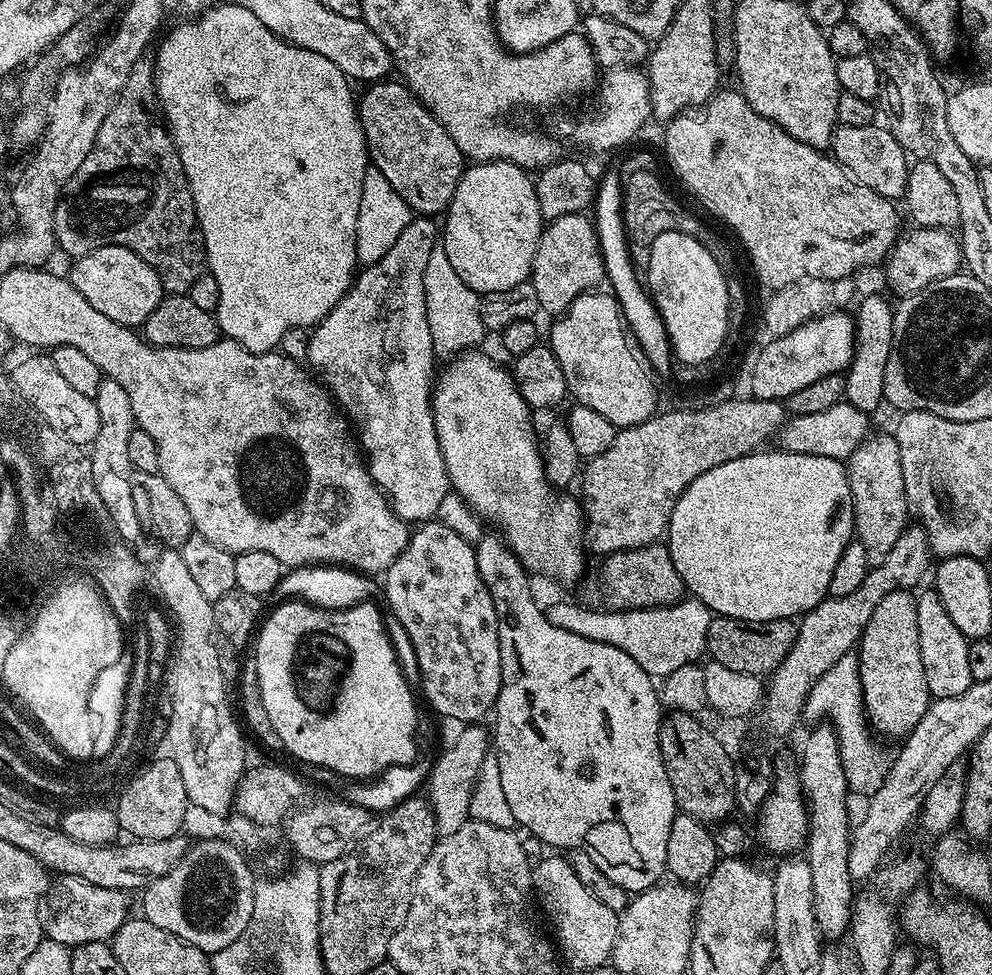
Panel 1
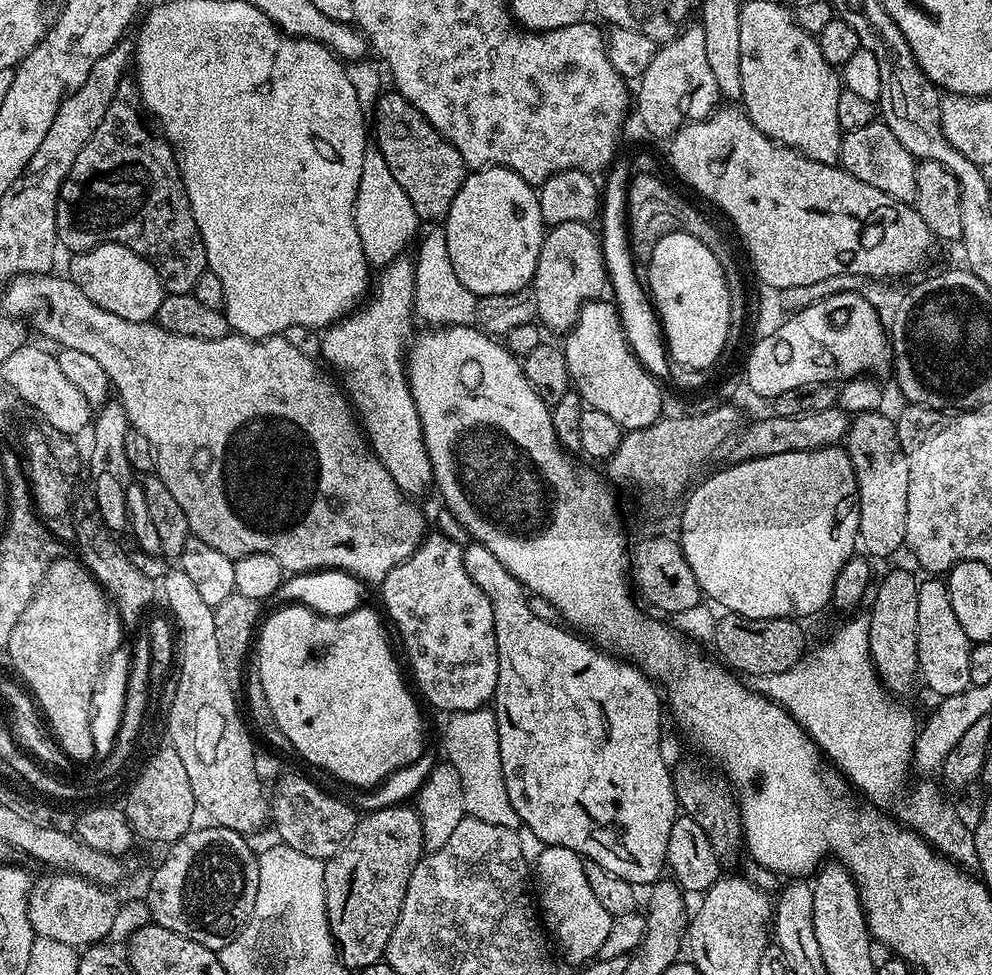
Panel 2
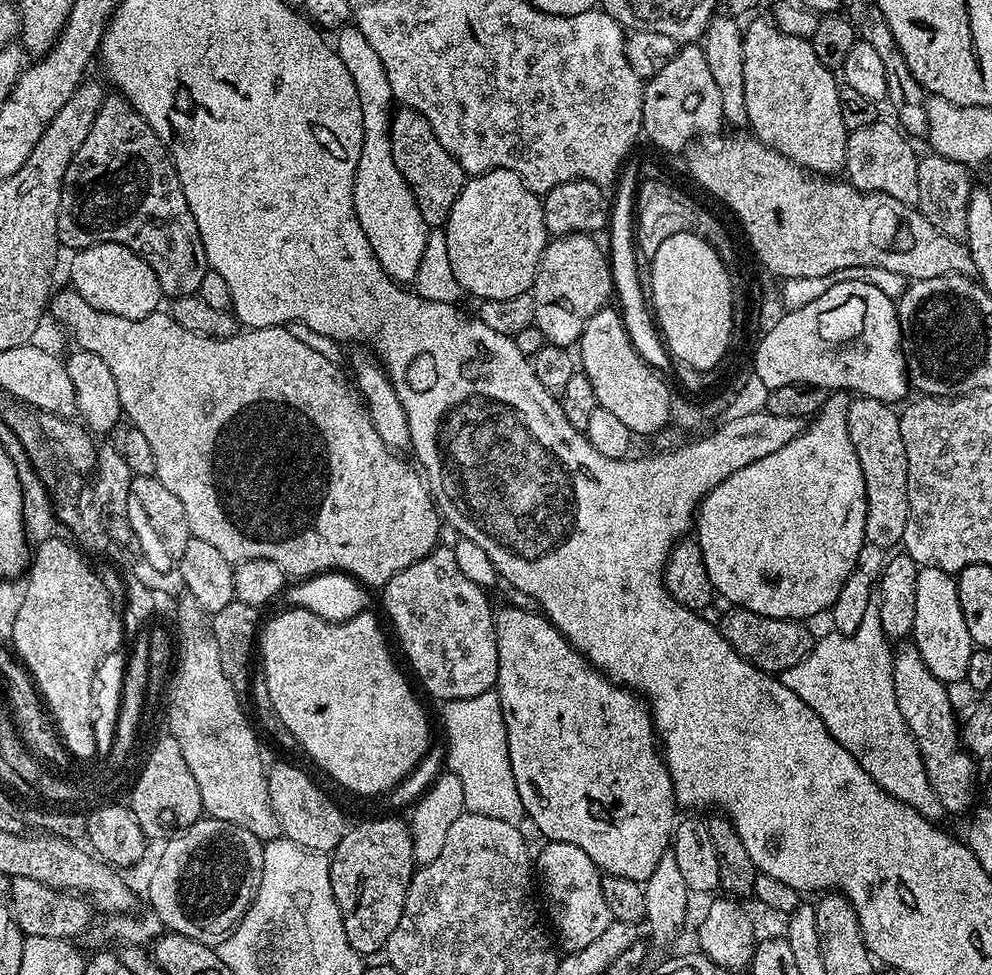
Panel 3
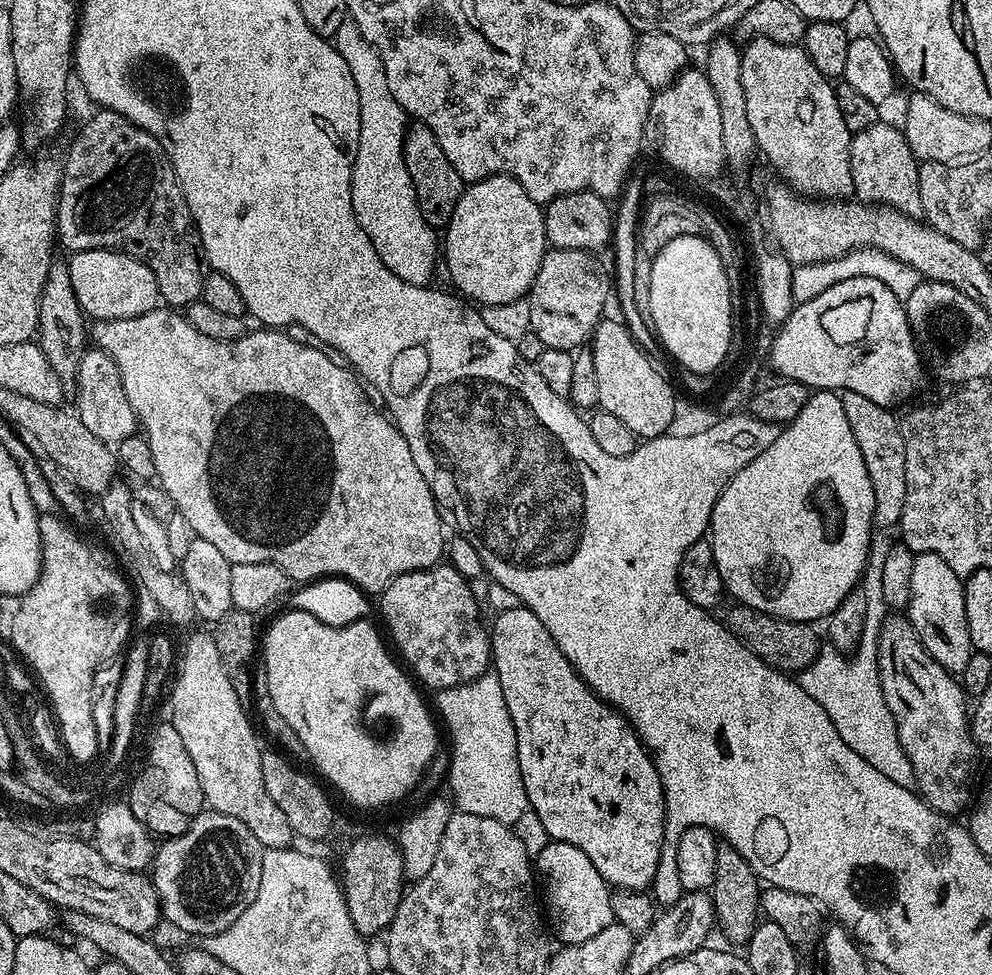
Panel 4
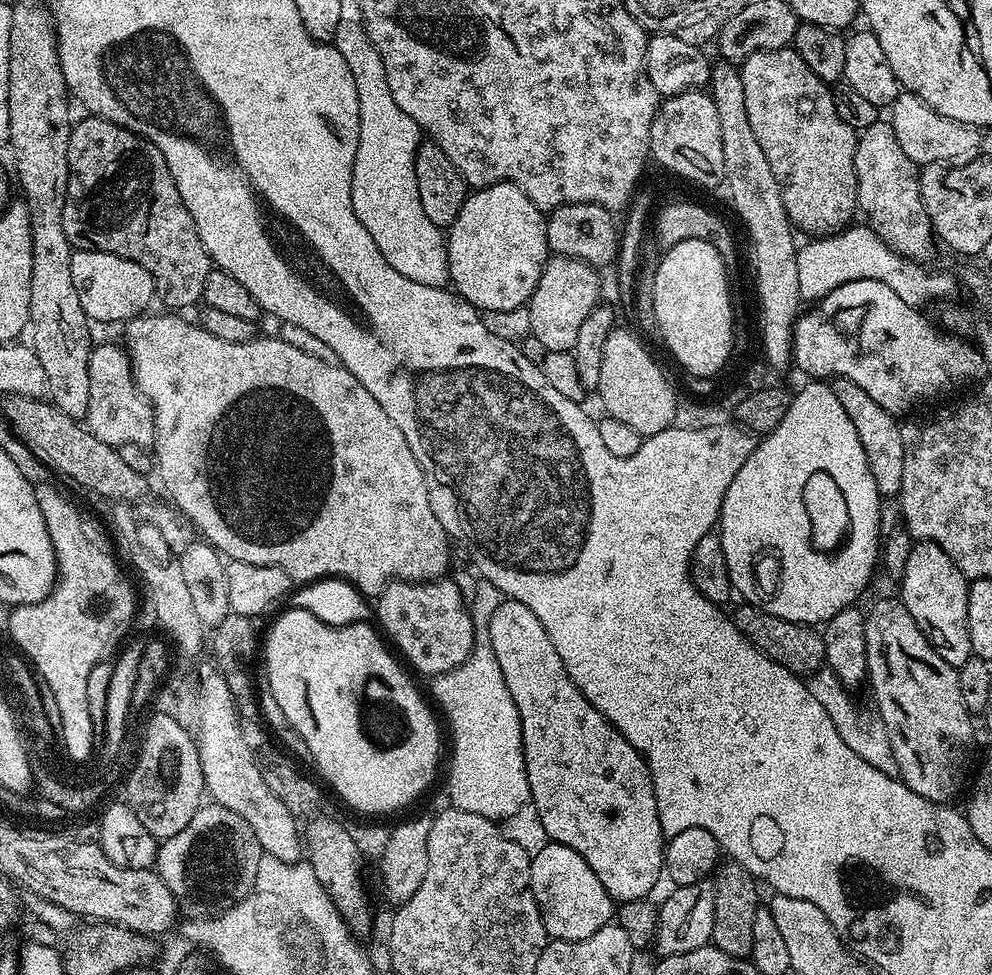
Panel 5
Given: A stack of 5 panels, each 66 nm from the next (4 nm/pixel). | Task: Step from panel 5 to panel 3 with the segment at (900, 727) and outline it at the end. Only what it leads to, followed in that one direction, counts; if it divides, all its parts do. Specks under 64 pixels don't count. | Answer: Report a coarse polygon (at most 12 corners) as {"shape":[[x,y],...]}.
{"shape":[[912,642],[892,657],[898,710],[945,813],[976,784],[949,685]]}

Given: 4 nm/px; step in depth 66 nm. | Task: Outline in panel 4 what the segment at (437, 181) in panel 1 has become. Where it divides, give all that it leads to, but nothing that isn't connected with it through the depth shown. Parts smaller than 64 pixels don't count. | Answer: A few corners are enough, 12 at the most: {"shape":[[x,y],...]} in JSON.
{"shape":[[409,123],[404,161],[432,228],[447,228],[466,182],[434,130]]}

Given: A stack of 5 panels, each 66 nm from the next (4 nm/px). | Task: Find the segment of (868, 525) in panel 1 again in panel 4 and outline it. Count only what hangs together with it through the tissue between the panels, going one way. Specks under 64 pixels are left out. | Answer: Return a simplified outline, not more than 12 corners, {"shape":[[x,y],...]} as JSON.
{"shape":[[839,393],[874,488],[875,527],[906,506],[906,442],[891,407]]}

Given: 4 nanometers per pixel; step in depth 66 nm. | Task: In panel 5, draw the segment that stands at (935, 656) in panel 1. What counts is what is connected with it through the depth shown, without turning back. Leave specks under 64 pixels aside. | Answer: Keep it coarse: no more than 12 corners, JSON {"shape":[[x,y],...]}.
{"shape":[[913,543],[900,603],[942,662],[973,656],[969,583],[946,550]]}

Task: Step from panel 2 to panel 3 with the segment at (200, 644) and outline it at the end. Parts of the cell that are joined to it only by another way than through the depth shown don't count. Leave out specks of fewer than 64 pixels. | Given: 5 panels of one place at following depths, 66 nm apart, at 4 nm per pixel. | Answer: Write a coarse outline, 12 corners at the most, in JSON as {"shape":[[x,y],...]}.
{"shape":[[183,593],[167,731],[204,812],[281,835],[266,760]]}

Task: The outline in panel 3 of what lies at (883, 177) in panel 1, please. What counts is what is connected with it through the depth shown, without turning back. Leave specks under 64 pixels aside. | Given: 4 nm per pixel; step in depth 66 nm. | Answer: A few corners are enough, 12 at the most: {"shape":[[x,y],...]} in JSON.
{"shape":[[895,123],[849,132],[859,192],[916,206],[918,152]]}

